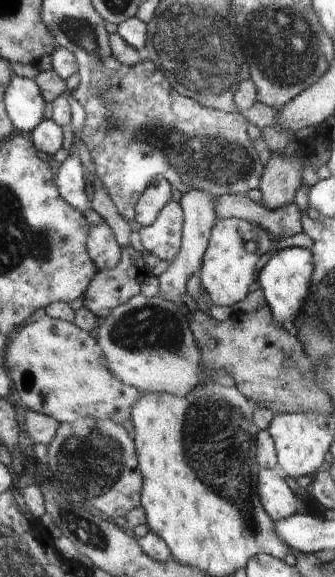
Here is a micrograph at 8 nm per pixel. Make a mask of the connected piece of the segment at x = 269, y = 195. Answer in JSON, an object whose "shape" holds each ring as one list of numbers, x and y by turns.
{"shape":[[281,154,271,155,263,168,259,190,262,205,268,210,278,210,294,202,294,194,302,184,302,162,300,158,284,158]]}

